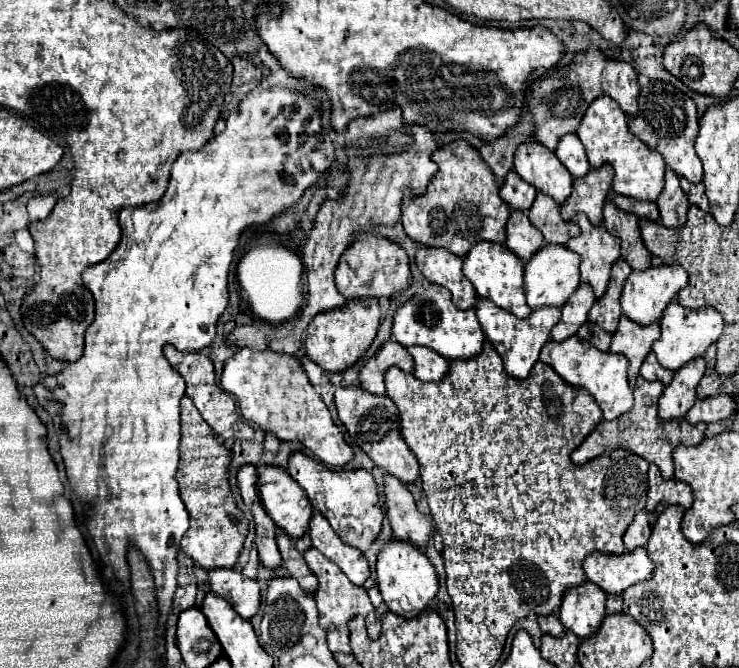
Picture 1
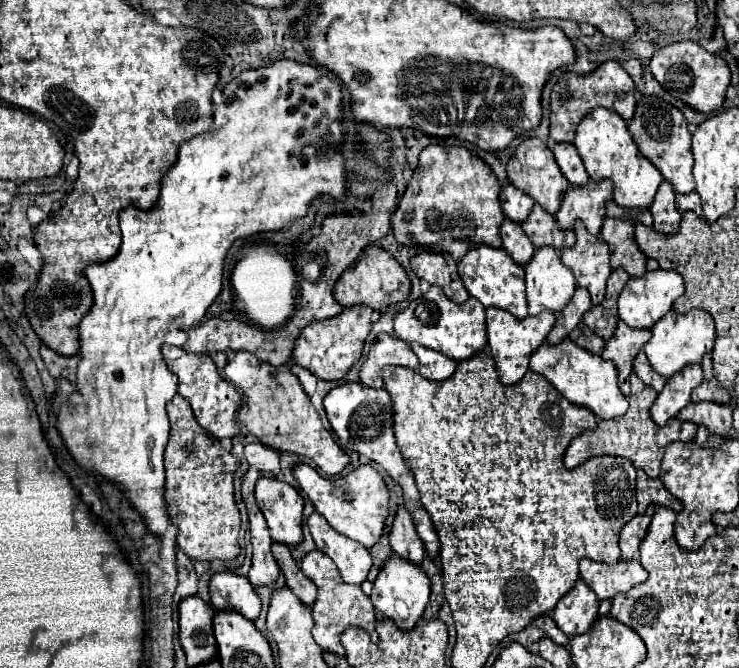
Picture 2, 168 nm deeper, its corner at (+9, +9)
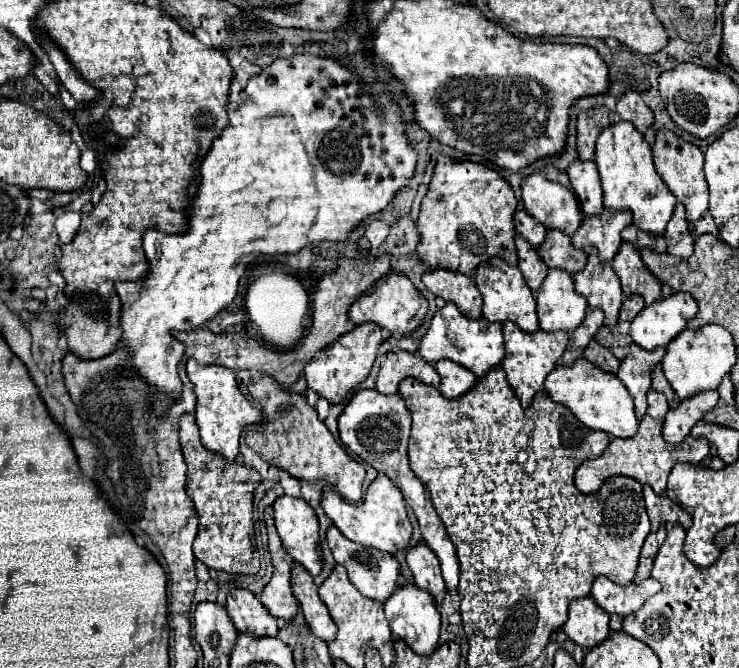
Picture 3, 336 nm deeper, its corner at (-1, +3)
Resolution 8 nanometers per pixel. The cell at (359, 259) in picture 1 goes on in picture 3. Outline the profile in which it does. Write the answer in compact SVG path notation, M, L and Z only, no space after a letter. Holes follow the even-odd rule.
M391 270L387 276L383 276L383 280L379 280L379 284L375 284L375 288L369 288L349 308L351 322L355 322L355 324L375 322L381 328L387 328L389 332L401 332L401 334L413 332L423 322L425 314L427 314L425 296L413 286L413 282L405 274L395 272L395 270Z

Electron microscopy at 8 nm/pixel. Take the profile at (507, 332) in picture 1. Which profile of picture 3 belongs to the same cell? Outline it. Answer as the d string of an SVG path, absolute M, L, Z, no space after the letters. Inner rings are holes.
M503 322L503 338L505 338L505 358L501 368L507 374L507 382L511 384L515 396L519 398L521 406L527 408L533 396L543 388L545 376L559 364L559 358L565 352L569 334L567 332L523 332L513 322Z

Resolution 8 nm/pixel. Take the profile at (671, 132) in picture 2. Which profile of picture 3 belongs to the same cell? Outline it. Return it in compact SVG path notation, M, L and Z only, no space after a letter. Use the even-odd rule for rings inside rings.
M661 128L655 134L655 142L651 150L653 150L653 162L659 176L663 178L663 182L667 182L675 198L683 202L687 210L687 220L691 222L699 220L707 212L707 182L703 176L703 152L699 150L699 146L683 140L681 134L675 134L673 130Z

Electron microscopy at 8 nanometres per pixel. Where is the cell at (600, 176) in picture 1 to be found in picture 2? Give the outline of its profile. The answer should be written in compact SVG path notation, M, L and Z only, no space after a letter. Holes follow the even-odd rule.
M605 180L601 184L591 182L589 186L571 186L565 196L561 210L555 214L561 230L571 230L575 220L583 220L589 234L599 236L603 218L605 218L605 202L613 200L611 184Z

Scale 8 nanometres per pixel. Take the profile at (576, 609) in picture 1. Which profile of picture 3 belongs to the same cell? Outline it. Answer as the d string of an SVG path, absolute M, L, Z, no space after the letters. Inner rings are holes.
M591 596L577 598L569 604L569 618L563 630L575 644L589 650L609 636L609 614Z

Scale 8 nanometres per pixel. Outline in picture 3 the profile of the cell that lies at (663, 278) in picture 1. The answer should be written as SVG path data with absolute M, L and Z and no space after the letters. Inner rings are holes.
M673 292L671 296L655 300L653 304L645 306L635 316L635 320L631 322L631 338L635 344L639 344L645 350L655 350L657 346L667 346L687 326L687 320L695 314L697 314L695 298L689 296L687 292Z

